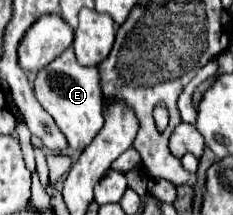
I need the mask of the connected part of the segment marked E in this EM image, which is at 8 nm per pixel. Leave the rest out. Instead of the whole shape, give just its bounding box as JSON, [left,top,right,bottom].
[35,48,105,152]

